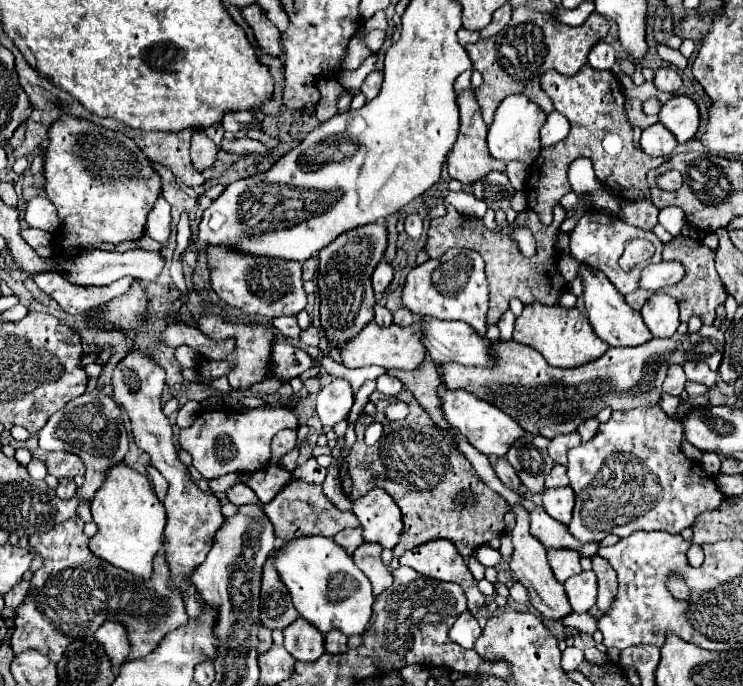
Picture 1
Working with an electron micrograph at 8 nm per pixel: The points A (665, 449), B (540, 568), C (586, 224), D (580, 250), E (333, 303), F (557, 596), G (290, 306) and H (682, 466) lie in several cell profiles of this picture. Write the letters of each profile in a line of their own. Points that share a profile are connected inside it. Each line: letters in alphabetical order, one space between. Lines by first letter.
A H
B F
C D
E
G

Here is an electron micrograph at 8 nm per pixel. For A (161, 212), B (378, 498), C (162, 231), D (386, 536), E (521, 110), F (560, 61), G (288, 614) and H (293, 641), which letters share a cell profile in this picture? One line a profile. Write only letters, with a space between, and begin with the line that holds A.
A C
B D
E
F
G
H

